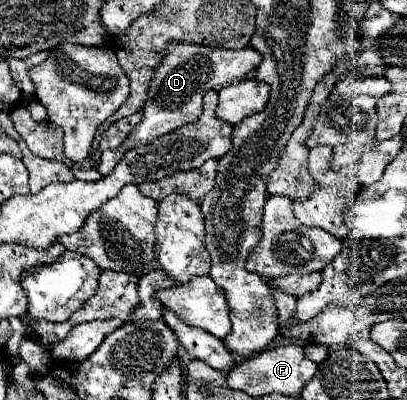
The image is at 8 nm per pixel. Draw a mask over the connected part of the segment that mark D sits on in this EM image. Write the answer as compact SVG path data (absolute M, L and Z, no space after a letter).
M170 42L160 58L160 66L156 66L152 74L152 82L148 88L148 96L142 108L142 122L134 126L134 130L128 134L124 144L114 150L106 150L102 154L100 164L96 170L100 176L108 176L110 170L122 160L122 156L138 146L146 146L158 136L164 136L192 120L196 120L202 114L202 96L208 90L222 90L226 84L232 84L234 80L242 80L248 72L254 72L262 62L262 54L252 50L252 46L246 46L242 50L228 50L228 48L212 48L212 46L198 46L194 42Z

